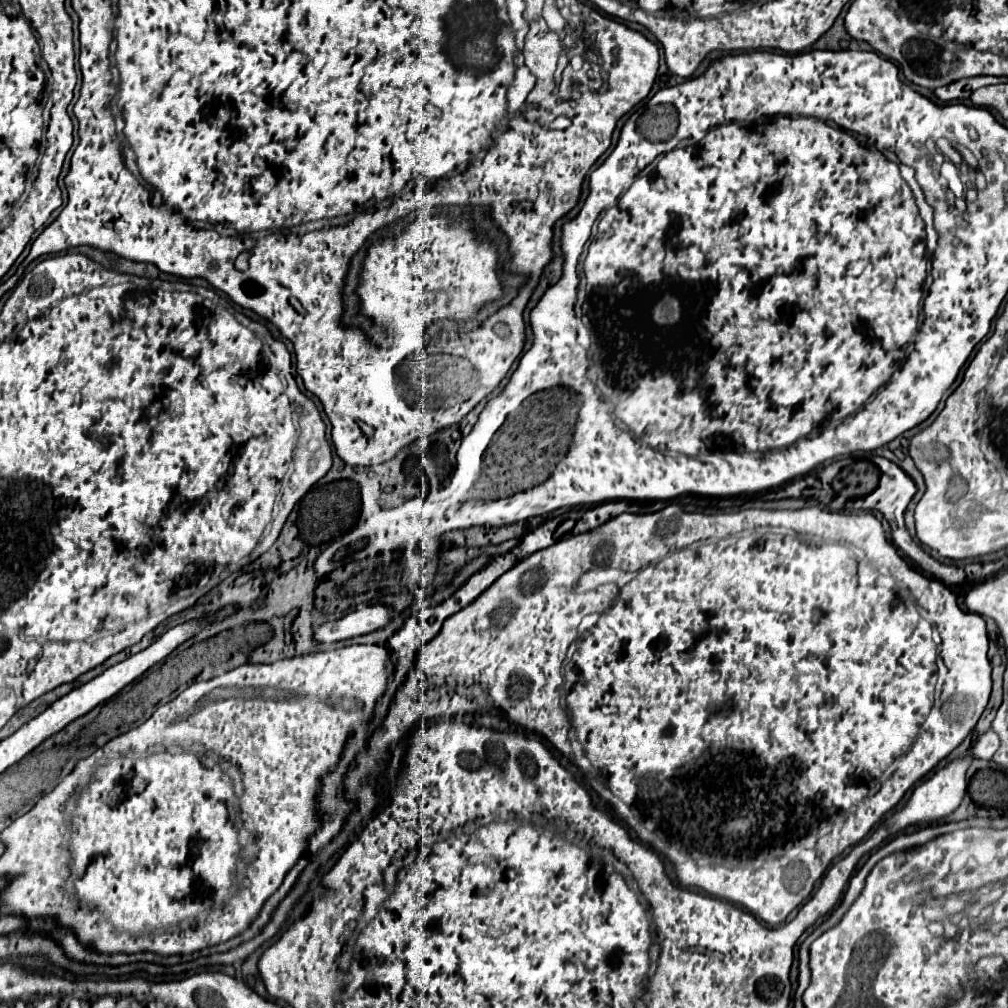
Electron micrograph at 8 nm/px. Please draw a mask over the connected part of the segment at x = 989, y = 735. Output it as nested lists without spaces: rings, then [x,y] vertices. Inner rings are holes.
[[[988,730],[974,746],[972,746],[972,756],[976,756],[976,758],[986,758],[986,760],[990,760],[992,756],[994,756],[994,752],[998,750],[998,746],[1000,746],[1000,740],[998,740],[998,736],[992,732],[992,730]]]

